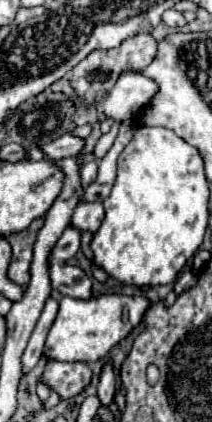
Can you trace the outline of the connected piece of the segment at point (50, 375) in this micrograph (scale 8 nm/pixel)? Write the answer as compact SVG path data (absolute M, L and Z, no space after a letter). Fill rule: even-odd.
M47 361L40 382L45 383L51 391L55 391L59 399L69 401L91 383L91 377L93 377L93 371L89 369L89 365Z

